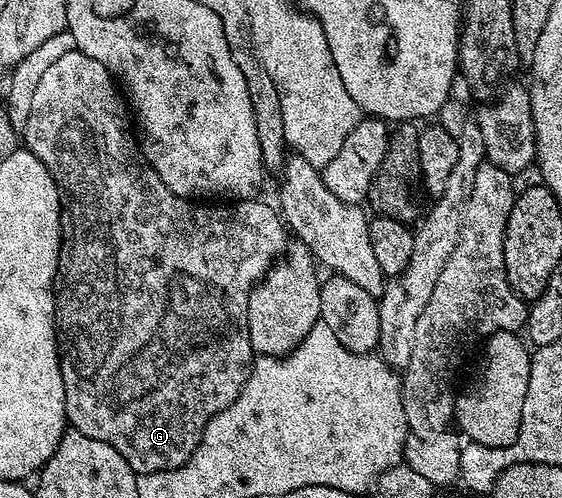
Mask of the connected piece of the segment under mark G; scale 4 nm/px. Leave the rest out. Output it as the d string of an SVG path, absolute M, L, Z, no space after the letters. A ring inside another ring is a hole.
M78 50L64 54L55 65L48 66L47 73L40 78L39 85L32 94L31 113L28 114L23 130L23 147L24 150L35 153L35 157L39 157L43 165L47 165L47 173L51 173L61 198L61 248L57 262L55 298L57 353L61 356L68 426L79 433L87 433L87 437L95 437L95 441L111 445L111 449L123 453L127 465L131 465L131 469L137 472L138 476L143 476L182 467L191 457L191 453L195 453L207 421L211 421L215 413L232 405L245 387L255 358L247 325L247 301L253 288L264 279L265 272L286 250L287 228L278 208L260 203L260 198L257 197L243 199L232 205L202 205L171 193L171 189L163 185L159 173L155 173L152 165L145 160L138 136L127 114L126 100L119 87L117 92L116 86L118 87L118 84L109 74L109 70L99 65L95 57L87 57L87 53Z

